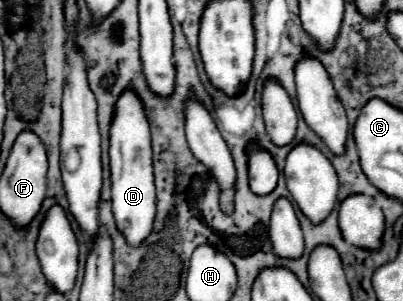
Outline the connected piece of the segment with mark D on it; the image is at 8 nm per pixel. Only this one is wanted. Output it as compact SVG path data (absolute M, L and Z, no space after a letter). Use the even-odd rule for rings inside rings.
M124 91L116 103L114 121L110 127L110 181L112 181L112 213L116 227L124 233L128 245L136 247L152 233L156 215L154 175L152 175L152 149L150 127L142 101L134 91Z

